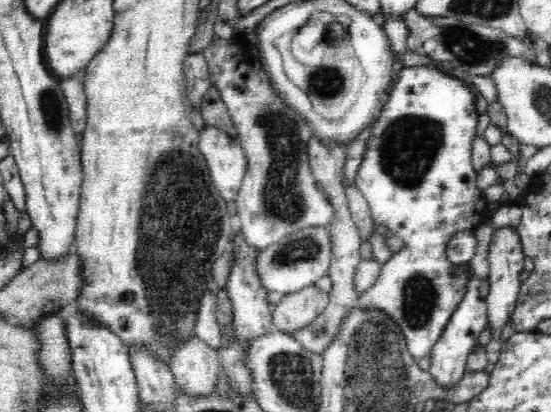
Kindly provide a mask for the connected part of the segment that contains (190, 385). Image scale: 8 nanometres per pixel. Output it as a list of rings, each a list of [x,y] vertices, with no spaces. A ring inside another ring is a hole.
[[[193,335],[187,342],[178,344],[172,352],[171,370],[177,386],[185,390],[185,394],[209,395],[218,382],[220,370],[219,352]]]

